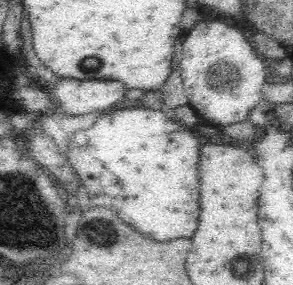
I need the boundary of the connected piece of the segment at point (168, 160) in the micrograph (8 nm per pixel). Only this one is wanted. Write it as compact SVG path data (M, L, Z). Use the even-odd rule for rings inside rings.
M124 109L100 117L90 129L76 131L66 151L92 195L92 205L118 209L114 215L126 225L162 243L192 237L200 217L200 143L192 131L166 119L164 113L162 109Z

